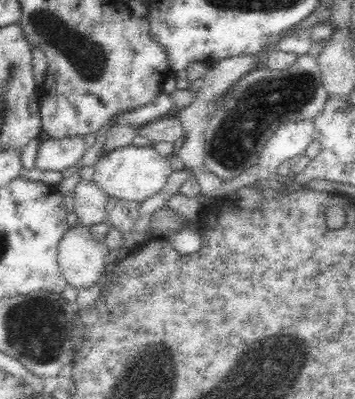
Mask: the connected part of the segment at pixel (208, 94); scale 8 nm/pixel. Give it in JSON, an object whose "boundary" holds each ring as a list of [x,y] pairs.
{"boundary":[[[240,54],[232,58],[222,58],[208,64],[207,72],[203,77],[204,83],[196,92],[193,101],[186,107],[178,109],[178,117],[182,123],[183,130],[186,132],[186,138],[179,150],[179,158],[182,159],[186,170],[191,170],[193,176],[205,171],[204,165],[204,147],[205,147],[205,128],[209,120],[214,116],[216,110],[215,103],[226,95],[228,89],[237,82],[237,80],[255,68],[258,61],[254,54]]]}

